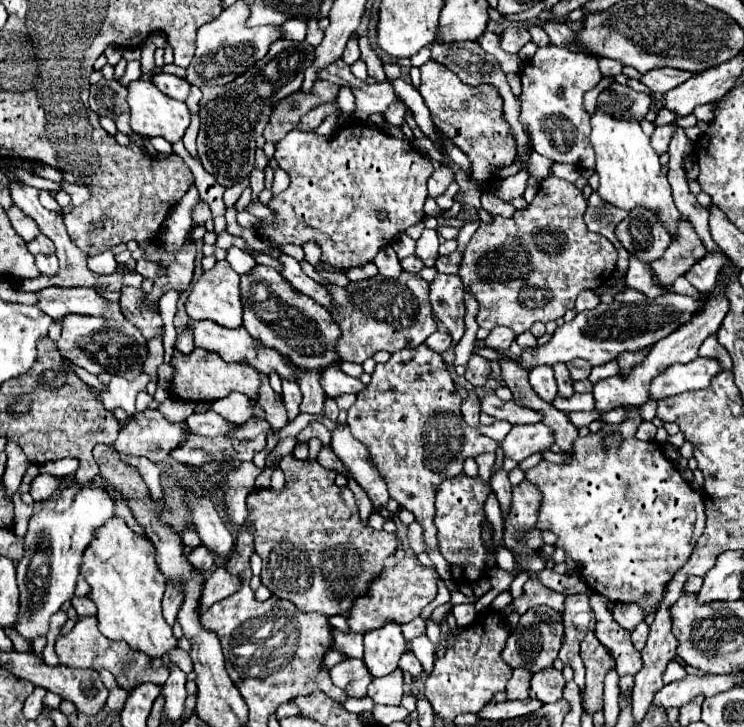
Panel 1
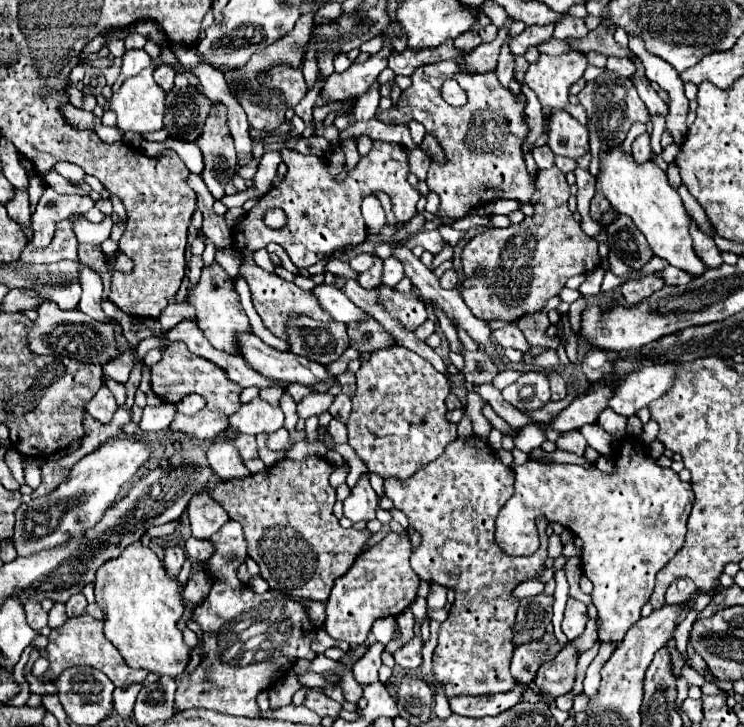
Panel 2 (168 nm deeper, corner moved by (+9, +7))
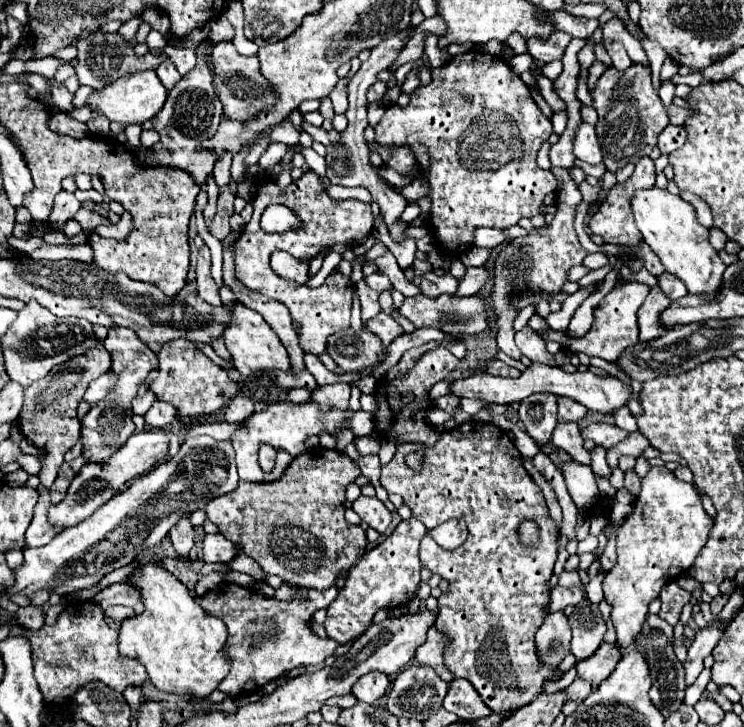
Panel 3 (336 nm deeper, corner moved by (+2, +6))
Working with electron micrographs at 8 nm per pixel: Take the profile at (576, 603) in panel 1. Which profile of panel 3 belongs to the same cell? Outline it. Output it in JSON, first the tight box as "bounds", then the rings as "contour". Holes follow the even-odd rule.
{"bounds":[569,601,607,659],"contour":[[[581,601],[573,607],[573,613],[569,615],[569,625],[573,631],[571,653],[577,659],[585,659],[589,657],[589,653],[595,653],[607,631],[599,607],[591,601]]]}

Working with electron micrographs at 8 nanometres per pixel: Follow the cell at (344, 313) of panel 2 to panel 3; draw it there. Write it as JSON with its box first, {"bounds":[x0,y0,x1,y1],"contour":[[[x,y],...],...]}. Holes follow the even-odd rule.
{"bounds":[365,313,403,345],"contour":[[[379,313],[375,319],[369,319],[365,323],[365,329],[375,333],[383,341],[383,345],[389,345],[393,339],[403,335],[403,327],[391,315],[385,313]]]}

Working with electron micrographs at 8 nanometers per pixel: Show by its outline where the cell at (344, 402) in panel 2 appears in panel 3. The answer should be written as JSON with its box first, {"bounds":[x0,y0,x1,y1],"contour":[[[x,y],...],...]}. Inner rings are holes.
{"bounds":[345,409,373,435],"contour":[[[359,409],[359,411],[351,411],[349,415],[353,415],[353,417],[349,417],[345,423],[349,425],[349,431],[353,435],[371,435],[371,431],[373,431],[373,415],[371,413]]]}

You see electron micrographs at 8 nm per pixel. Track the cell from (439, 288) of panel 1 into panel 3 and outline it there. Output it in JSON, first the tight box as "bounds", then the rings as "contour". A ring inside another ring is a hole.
{"bounds":[457,267,487,297],"contour":[[[467,267],[465,275],[459,279],[457,285],[457,297],[469,297],[475,295],[487,281],[487,271],[483,267]]]}

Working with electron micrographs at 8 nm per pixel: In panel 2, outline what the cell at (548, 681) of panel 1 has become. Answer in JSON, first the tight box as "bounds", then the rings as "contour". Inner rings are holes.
{"bounds":[534,646,578,698],"contour":[[[566,646],[554,660],[542,664],[534,684],[544,688],[554,698],[572,690],[576,680],[576,664],[578,664],[578,650],[574,646]]]}

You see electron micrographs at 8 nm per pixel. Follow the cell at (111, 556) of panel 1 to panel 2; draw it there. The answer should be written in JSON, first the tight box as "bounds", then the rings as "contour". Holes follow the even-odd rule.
{"bounds":[96,542,192,678],"contour":[[[136,542],[124,548],[116,560],[108,560],[96,572],[96,604],[104,610],[104,634],[118,648],[130,668],[144,668],[158,676],[176,678],[190,662],[192,648],[186,646],[178,622],[184,614],[182,584],[166,576],[158,556]]]}

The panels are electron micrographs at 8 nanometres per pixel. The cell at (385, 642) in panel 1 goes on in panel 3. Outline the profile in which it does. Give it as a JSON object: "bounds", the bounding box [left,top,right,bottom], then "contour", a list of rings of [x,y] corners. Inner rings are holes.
{"bounds":[353,671,389,703],"contour":[[[371,671],[367,675],[363,675],[355,685],[353,685],[353,695],[359,699],[359,701],[365,701],[365,703],[375,703],[377,699],[383,697],[383,693],[387,691],[389,687],[389,677],[381,671]]]}

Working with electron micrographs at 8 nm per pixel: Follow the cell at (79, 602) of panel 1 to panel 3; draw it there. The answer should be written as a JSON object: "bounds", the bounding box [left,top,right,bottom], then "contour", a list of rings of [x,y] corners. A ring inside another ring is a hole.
{"bounds":[104,605,135,629],"contour":[[[115,605],[110,606],[104,610],[104,617],[106,623],[113,629],[119,629],[121,623],[127,619],[127,617],[132,617],[135,615],[135,611],[131,607]]]}

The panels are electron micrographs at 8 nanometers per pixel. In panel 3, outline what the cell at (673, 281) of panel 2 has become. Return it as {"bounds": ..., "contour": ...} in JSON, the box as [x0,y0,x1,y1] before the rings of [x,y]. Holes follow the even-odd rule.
{"bounds":[657,273,687,299],"contour":[[[663,273],[661,277],[657,277],[657,281],[659,281],[659,287],[661,287],[661,291],[669,297],[669,299],[679,299],[679,297],[683,297],[683,295],[687,295],[687,289],[685,289],[685,283],[681,283],[681,279],[677,281],[677,277],[673,277],[671,273]]]}

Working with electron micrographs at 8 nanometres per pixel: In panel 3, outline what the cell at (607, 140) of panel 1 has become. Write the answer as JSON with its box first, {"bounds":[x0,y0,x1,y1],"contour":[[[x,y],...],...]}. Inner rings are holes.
{"bounds":[631,189,725,293],"contour":[[[637,189],[631,199],[631,211],[645,243],[659,257],[665,271],[679,277],[687,285],[689,293],[717,293],[721,287],[725,263],[709,245],[709,231],[697,221],[695,207],[691,203],[683,201],[679,195],[669,193],[667,189]]]}

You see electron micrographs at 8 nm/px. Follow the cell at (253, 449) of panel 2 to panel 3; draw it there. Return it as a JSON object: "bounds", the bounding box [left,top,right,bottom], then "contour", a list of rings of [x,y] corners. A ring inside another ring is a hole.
{"bounds":[259,445,275,473],"contour":[[[261,445],[259,447],[259,465],[263,467],[263,471],[267,473],[267,471],[271,471],[273,469],[273,463],[275,463],[275,449],[271,447],[271,445]]]}

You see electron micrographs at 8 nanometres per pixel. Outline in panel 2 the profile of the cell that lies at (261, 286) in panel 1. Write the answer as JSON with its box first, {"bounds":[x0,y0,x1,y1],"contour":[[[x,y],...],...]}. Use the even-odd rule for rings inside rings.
{"bounds":[288,316,350,364],"contour":[[[296,316],[288,324],[288,336],[294,354],[306,356],[318,364],[330,364],[350,348],[346,324],[342,322],[330,322],[330,326],[324,326],[308,316]]]}

